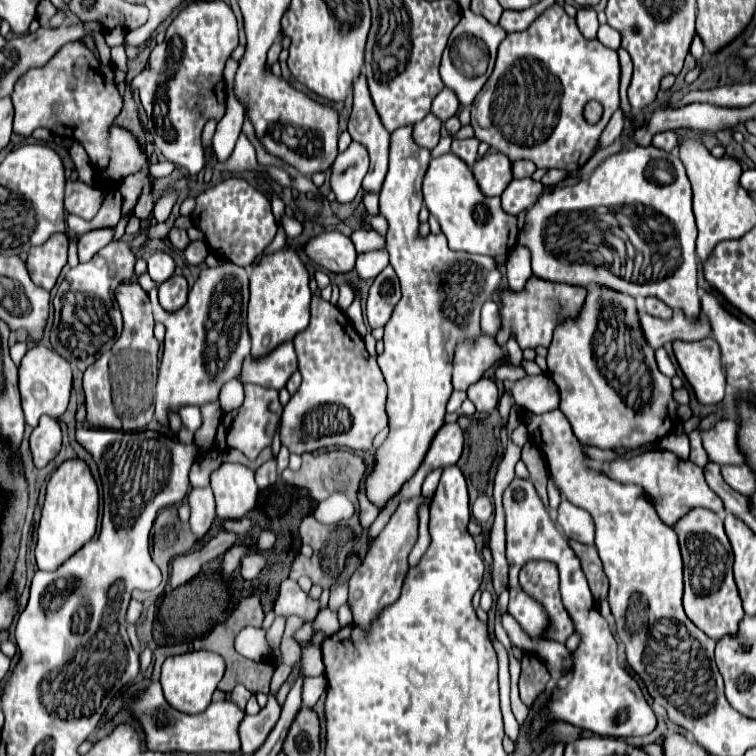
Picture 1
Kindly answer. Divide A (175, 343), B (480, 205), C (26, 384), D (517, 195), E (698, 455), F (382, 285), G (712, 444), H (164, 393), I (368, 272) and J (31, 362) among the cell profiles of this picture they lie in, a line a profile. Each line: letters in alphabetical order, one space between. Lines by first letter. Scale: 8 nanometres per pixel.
A H
B
C J
D
E
F
G
I

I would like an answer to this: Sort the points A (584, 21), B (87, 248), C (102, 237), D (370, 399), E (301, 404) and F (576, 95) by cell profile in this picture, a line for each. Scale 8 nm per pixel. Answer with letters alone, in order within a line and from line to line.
A
B C
D E
F

